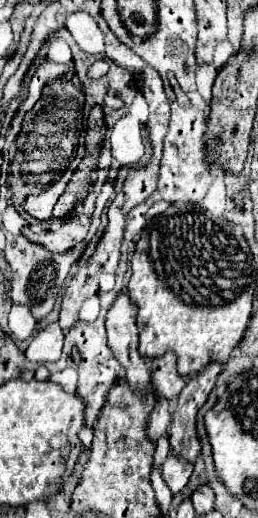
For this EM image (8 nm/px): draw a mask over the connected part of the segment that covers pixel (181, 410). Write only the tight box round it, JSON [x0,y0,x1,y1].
[170,364,222,462]

